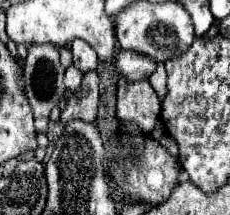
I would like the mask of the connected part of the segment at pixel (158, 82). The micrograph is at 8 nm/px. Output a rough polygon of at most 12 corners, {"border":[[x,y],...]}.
{"border":[[158,65],[150,81],[162,101],[167,91],[164,65]]}

